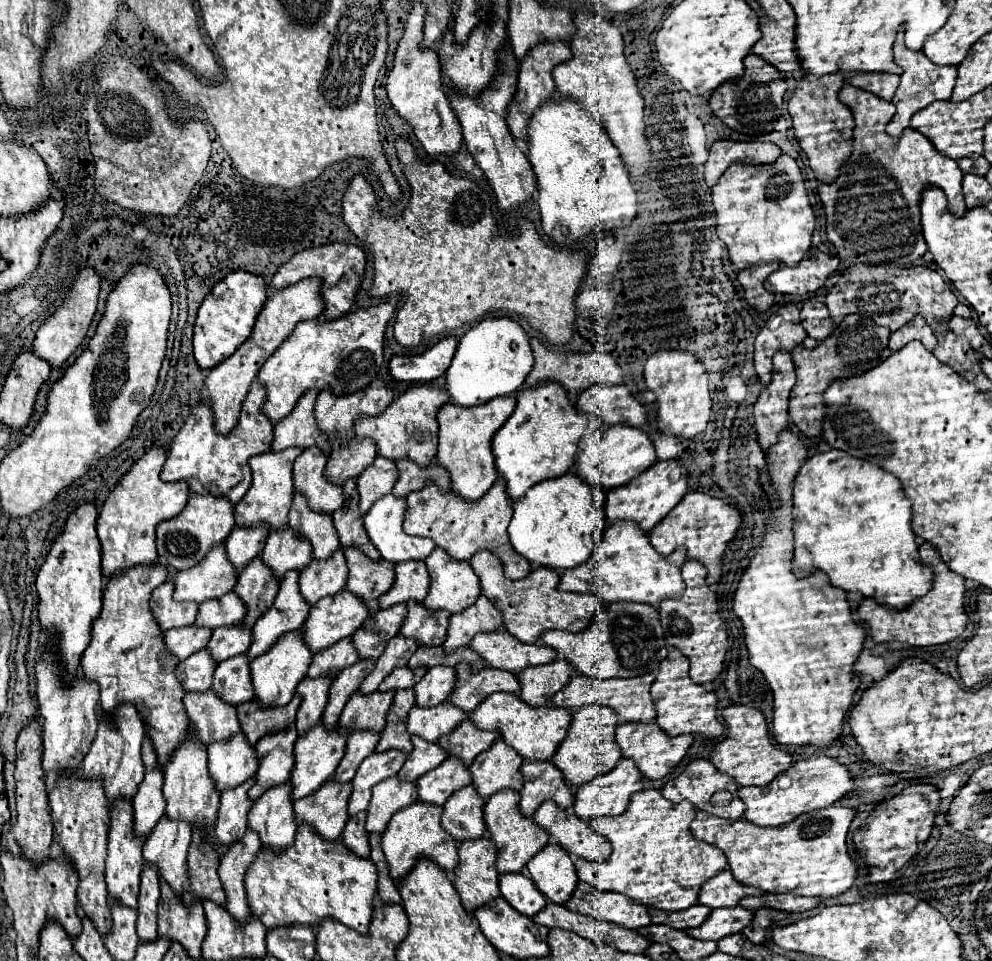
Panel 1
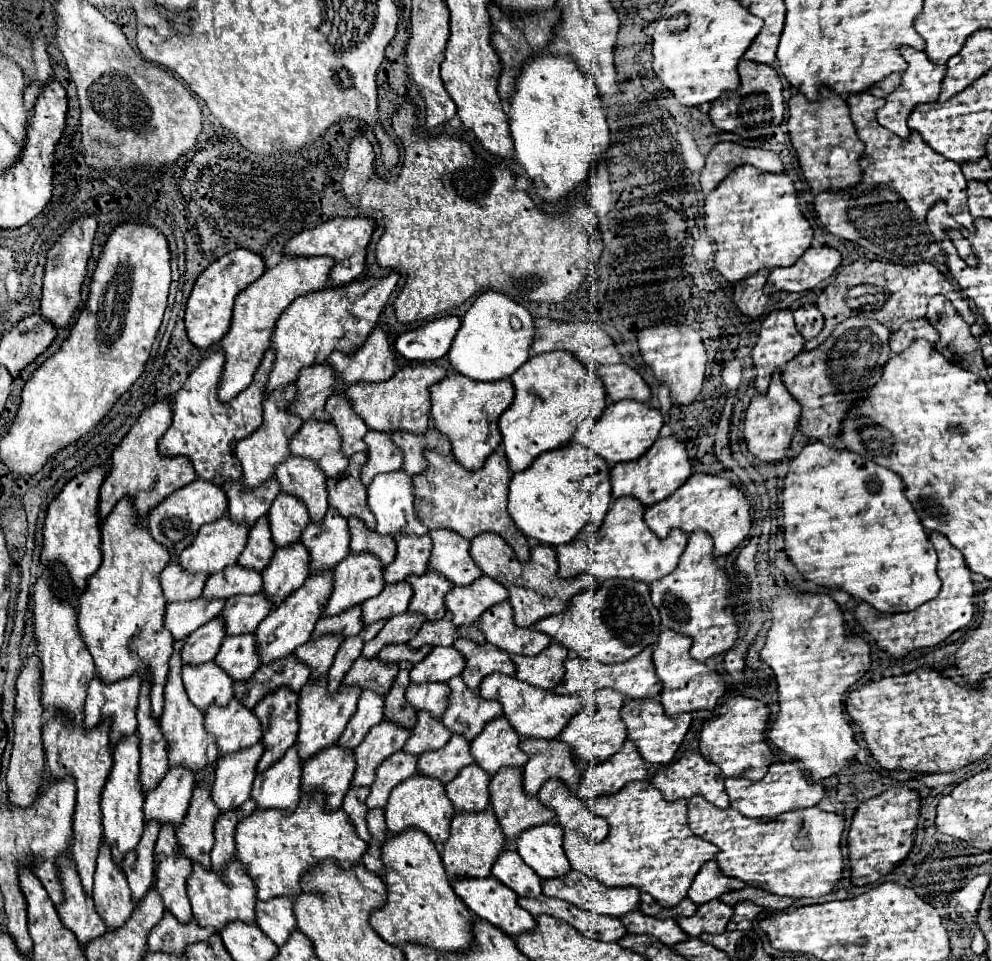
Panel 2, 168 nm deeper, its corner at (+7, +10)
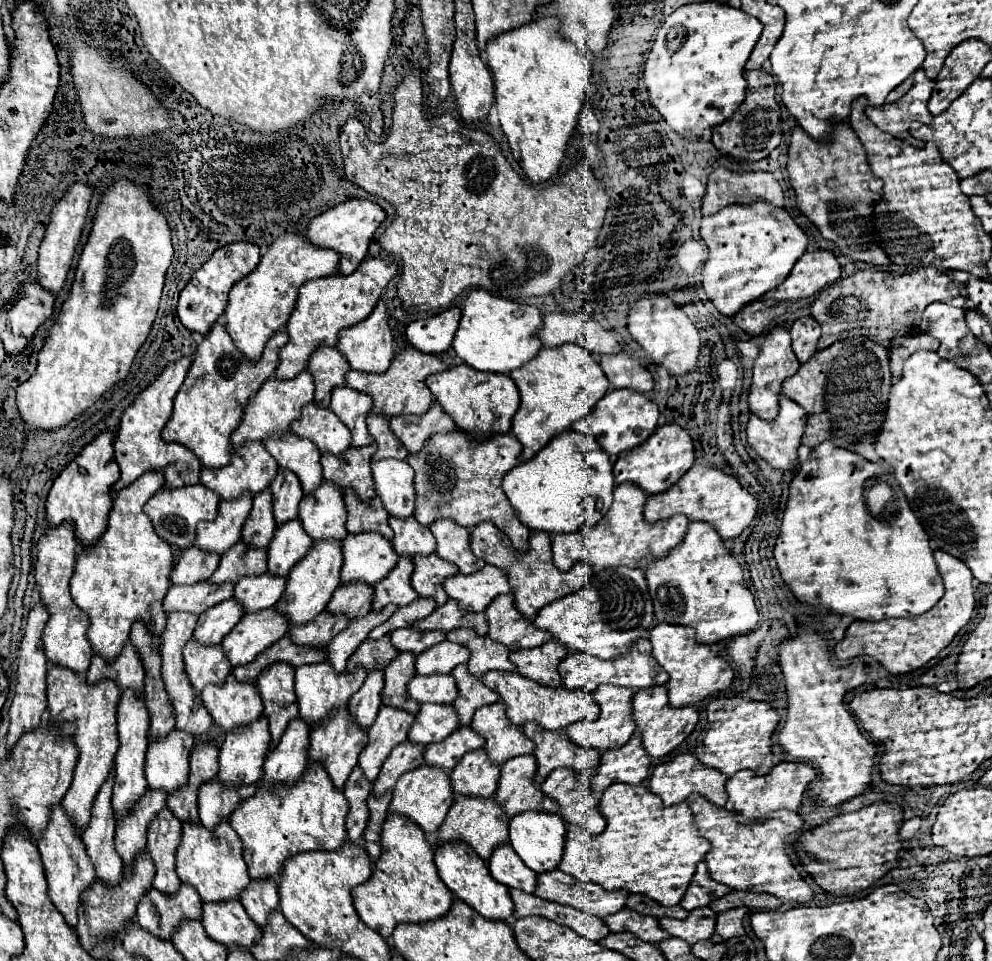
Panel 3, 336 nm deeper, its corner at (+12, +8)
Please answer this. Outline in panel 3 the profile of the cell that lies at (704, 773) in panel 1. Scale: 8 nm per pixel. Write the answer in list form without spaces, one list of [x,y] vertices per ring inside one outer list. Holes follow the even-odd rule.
[[[684,753],[673,757],[672,760],[666,763],[658,764],[658,766],[654,768],[652,776],[650,776],[648,788],[650,788],[650,792],[654,792],[656,796],[660,796],[666,806],[684,802],[692,792],[698,792],[698,794],[706,796],[706,798],[708,798],[712,804],[716,804],[716,806],[724,806],[726,800],[728,800],[728,794],[726,794],[726,790],[724,790],[724,784],[726,784],[726,776],[724,776],[722,772],[700,764],[700,760],[698,760],[694,754]]]

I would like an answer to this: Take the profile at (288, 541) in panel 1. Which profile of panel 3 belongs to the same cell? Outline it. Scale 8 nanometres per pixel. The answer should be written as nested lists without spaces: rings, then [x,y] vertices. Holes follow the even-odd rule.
[[[278,468],[274,482],[270,484],[274,496],[274,518],[276,524],[284,524],[288,520],[298,518],[298,504],[304,496],[298,476],[286,468]]]

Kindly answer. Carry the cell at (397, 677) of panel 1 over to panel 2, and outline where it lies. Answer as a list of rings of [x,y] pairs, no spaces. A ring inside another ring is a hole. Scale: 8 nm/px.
[[[407,644],[403,646],[389,646],[379,652],[379,660],[385,664],[399,664],[399,662],[411,662],[417,664],[421,662],[427,654],[431,652],[431,646],[423,646],[419,650],[411,650]]]

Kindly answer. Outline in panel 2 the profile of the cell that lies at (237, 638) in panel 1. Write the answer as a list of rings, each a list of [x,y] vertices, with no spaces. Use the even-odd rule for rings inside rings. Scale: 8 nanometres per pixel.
[[[263,592],[257,596],[243,596],[243,598],[229,598],[219,612],[219,618],[225,622],[225,634],[251,634],[259,622],[271,612],[271,602],[263,598]]]

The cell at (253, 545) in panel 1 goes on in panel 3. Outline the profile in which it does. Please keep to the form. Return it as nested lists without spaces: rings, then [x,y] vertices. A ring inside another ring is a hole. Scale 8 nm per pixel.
[[[248,442],[248,444],[242,444],[240,448],[232,448],[232,458],[230,458],[228,466],[224,466],[224,468],[206,468],[204,466],[200,470],[200,484],[214,490],[224,500],[234,500],[242,492],[250,492],[252,496],[262,492],[266,486],[272,484],[276,470],[278,470],[278,464],[266,452],[264,444],[262,442]]]

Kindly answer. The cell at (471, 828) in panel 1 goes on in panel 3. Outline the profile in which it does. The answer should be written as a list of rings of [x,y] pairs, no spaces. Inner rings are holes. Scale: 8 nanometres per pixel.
[[[480,748],[476,752],[466,752],[462,756],[462,760],[454,766],[450,780],[456,794],[490,798],[494,796],[500,780],[500,766],[492,764],[486,750]]]

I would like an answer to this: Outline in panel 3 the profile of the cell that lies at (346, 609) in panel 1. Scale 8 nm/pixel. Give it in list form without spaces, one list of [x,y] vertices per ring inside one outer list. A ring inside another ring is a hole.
[[[378,532],[348,534],[342,542],[342,552],[342,582],[360,580],[366,584],[376,584],[386,578],[400,560],[400,554],[394,550],[392,542]]]

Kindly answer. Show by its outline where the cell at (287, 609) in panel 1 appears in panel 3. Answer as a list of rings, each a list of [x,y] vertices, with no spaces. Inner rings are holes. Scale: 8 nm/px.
[[[288,520],[280,524],[268,546],[268,572],[288,576],[290,568],[304,558],[314,540],[306,536],[300,520]]]

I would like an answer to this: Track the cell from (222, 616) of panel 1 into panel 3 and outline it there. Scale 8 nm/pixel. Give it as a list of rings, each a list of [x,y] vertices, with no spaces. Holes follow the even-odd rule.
[[[242,538],[220,558],[216,572],[212,574],[210,582],[224,584],[224,582],[238,582],[242,576],[256,576],[268,570],[268,552],[264,548],[248,548]]]

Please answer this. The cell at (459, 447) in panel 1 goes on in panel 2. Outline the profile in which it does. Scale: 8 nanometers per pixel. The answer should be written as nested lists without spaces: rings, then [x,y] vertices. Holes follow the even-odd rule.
[[[453,374],[443,378],[431,386],[431,416],[433,426],[439,430],[453,448],[455,460],[465,470],[479,470],[483,462],[495,452],[501,442],[497,420],[503,410],[507,410],[513,402],[513,384],[505,382],[471,382],[461,374]]]

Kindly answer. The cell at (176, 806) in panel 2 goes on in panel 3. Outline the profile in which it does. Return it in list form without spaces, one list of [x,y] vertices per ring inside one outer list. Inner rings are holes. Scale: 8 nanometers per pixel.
[[[172,730],[164,738],[156,738],[146,754],[146,780],[152,790],[162,788],[168,794],[182,788],[188,778],[188,760],[194,748],[194,736]]]

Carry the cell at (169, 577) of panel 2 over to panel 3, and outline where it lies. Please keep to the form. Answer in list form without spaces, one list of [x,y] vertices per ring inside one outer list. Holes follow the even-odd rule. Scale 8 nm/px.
[[[190,546],[182,552],[178,564],[172,570],[172,584],[196,584],[200,580],[208,580],[218,568],[218,562],[220,556],[216,552]]]

